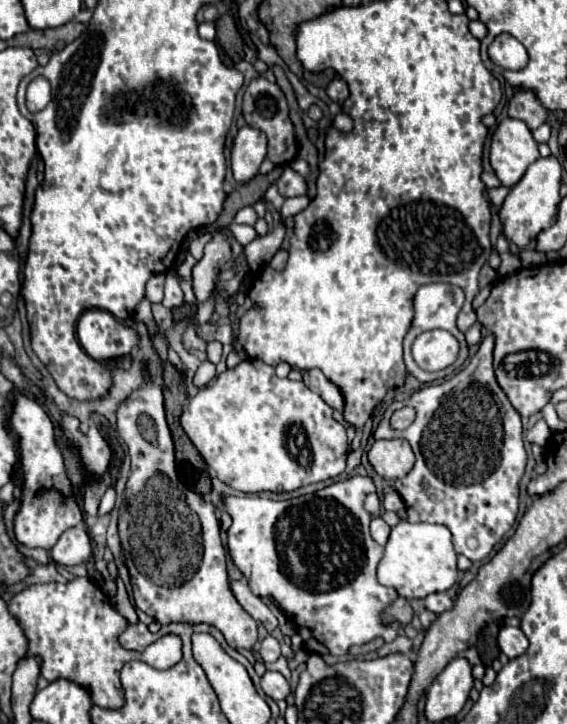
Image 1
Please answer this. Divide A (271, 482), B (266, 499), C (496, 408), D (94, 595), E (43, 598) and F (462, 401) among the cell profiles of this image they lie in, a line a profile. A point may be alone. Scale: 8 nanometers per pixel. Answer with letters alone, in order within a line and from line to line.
A
B
C F
D E

